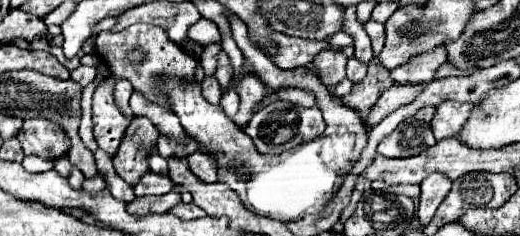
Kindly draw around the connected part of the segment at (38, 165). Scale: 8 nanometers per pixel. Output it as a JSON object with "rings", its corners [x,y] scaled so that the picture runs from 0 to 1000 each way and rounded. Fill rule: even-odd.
{"rings":[[[46,665],[42,708],[54,733],[85,733],[85,725],[96,725],[104,708],[104,682],[85,682],[85,674],[69,674],[69,665]]]}

